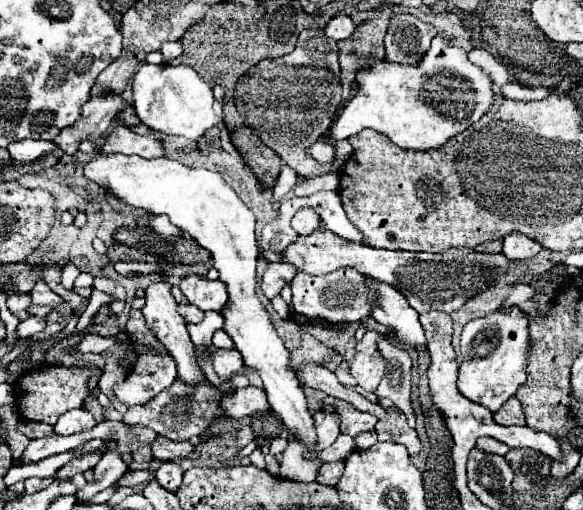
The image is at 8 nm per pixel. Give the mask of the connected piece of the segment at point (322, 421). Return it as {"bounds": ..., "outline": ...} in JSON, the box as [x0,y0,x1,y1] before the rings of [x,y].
{"bounds":[313,412,339,450],"outline":[[[317,412],[313,416],[315,420],[315,434],[317,434],[317,442],[315,442],[315,450],[325,450],[329,448],[337,436],[339,436],[339,418],[335,418],[335,414],[325,414],[325,412]]]}

